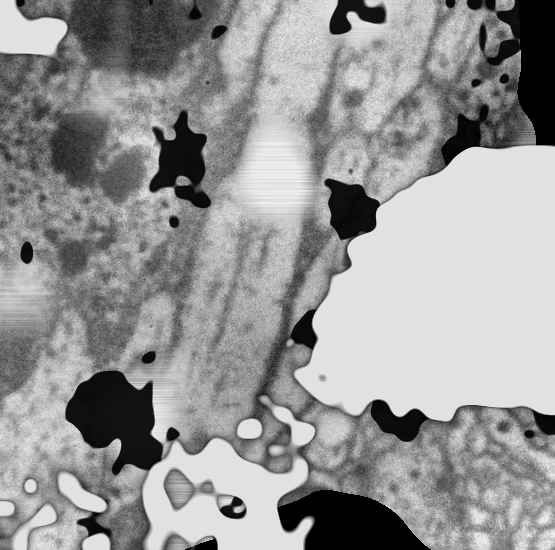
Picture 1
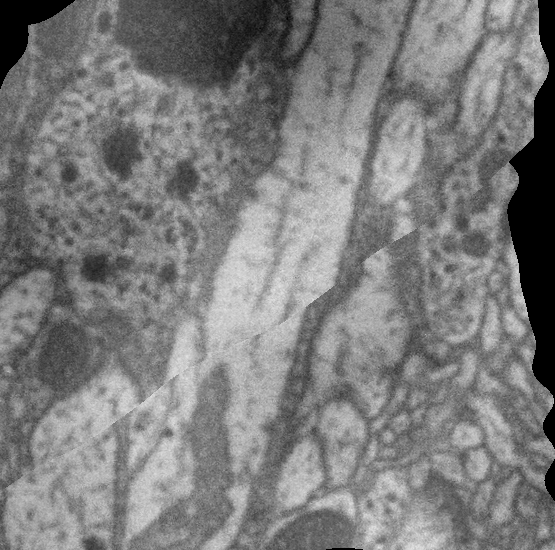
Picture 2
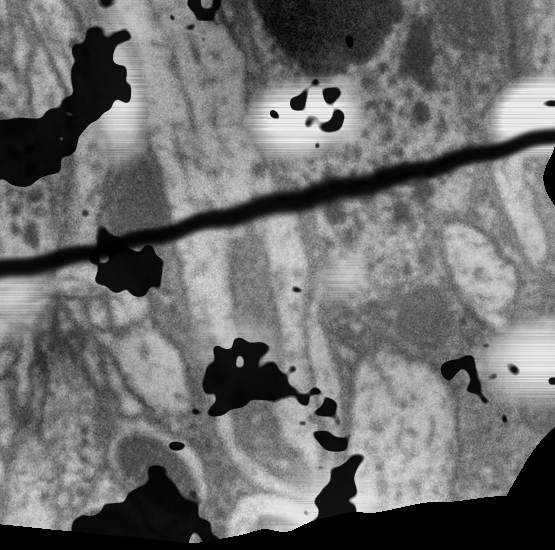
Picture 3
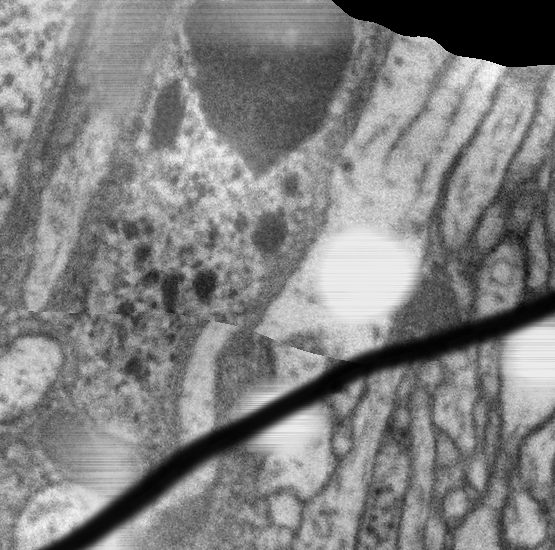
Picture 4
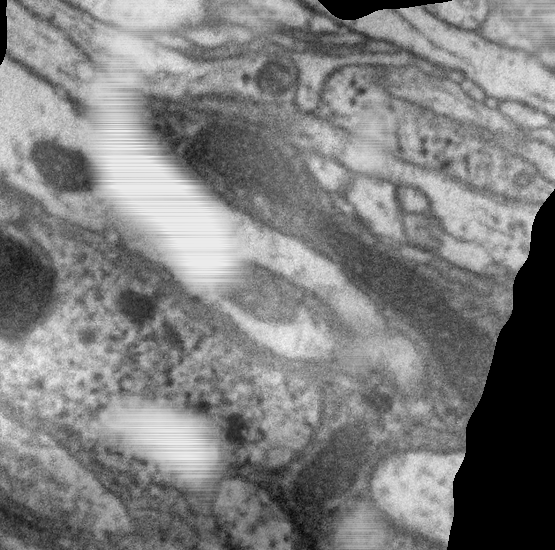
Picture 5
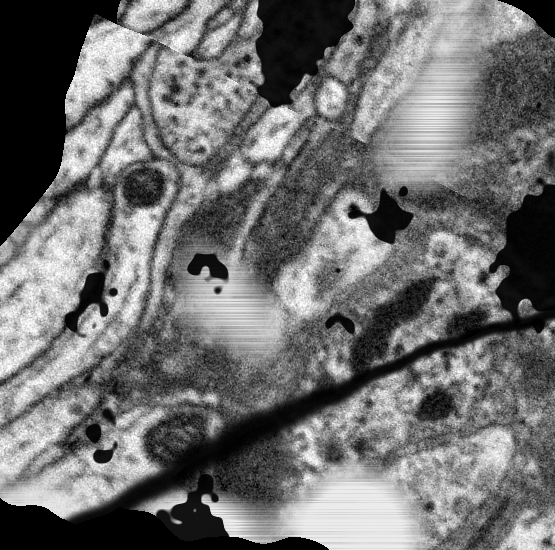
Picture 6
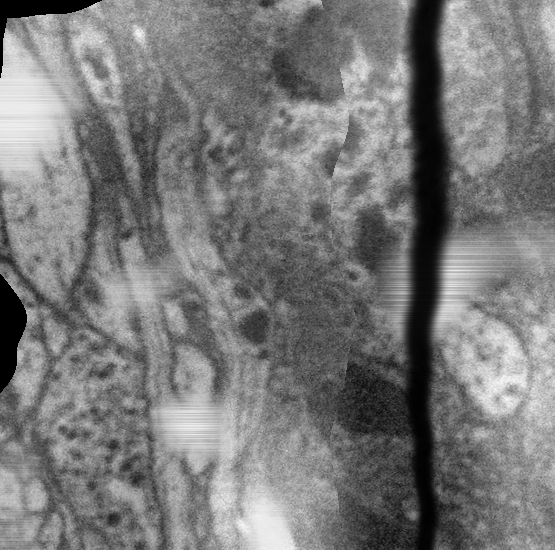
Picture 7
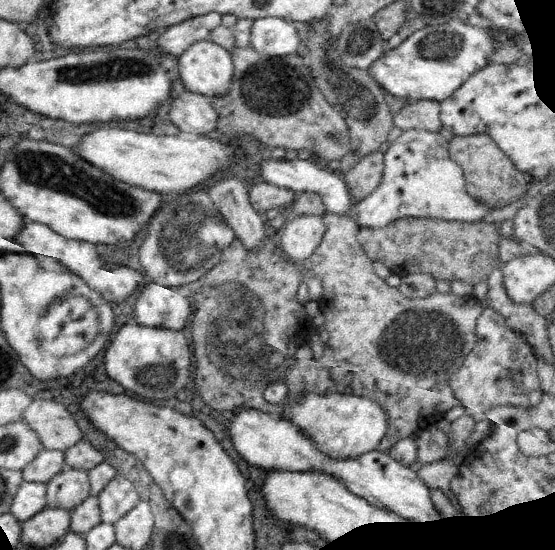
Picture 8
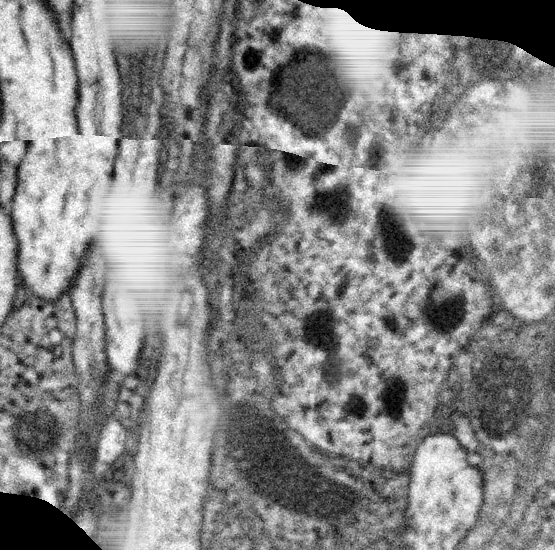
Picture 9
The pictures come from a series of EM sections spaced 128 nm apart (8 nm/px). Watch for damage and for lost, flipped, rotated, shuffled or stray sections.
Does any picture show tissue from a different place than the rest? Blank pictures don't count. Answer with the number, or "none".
8

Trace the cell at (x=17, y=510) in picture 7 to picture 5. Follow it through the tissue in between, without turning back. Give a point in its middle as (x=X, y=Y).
(x=463, y=5)

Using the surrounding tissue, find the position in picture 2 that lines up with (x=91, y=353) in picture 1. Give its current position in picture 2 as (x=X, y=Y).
(x=137, y=360)

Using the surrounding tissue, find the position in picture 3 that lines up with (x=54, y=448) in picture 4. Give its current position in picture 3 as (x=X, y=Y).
(x=426, y=338)

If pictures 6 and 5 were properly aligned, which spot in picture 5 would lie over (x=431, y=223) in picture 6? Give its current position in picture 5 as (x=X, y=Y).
(x=319, y=362)

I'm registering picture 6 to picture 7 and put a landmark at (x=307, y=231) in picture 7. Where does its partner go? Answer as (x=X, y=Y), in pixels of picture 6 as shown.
(x=307, y=351)

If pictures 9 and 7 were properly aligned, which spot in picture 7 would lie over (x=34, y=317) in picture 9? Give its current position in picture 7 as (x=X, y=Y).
(x=81, y=370)

